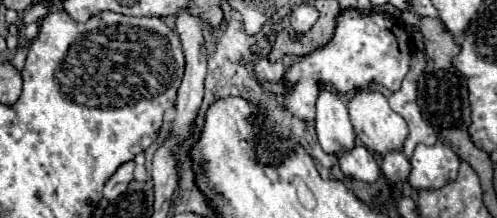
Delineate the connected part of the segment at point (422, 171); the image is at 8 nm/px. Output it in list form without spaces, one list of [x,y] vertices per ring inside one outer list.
[[[444,144],[416,146],[410,184],[416,190],[438,190],[458,176],[458,156]]]

